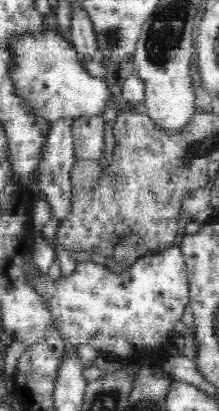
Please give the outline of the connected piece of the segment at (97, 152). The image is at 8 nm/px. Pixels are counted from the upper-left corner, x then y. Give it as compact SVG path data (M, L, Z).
M101 115L80 116L72 119L74 156L77 162L99 161L103 155L104 124L105 120Z

